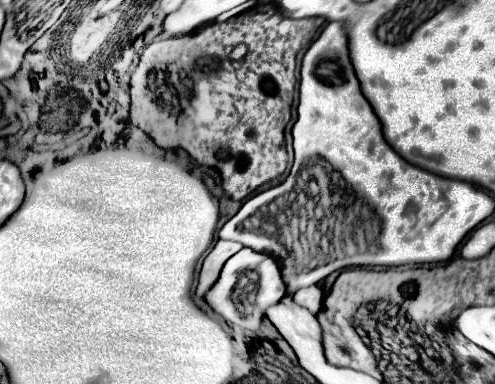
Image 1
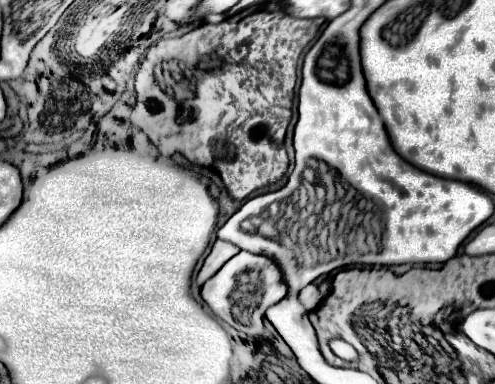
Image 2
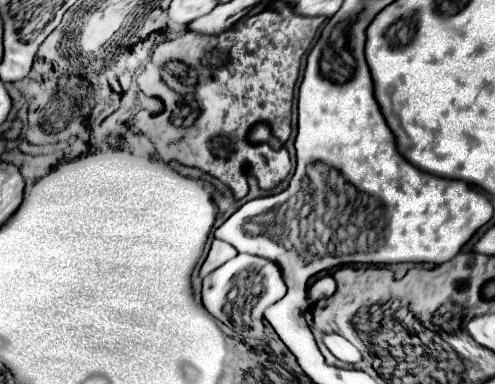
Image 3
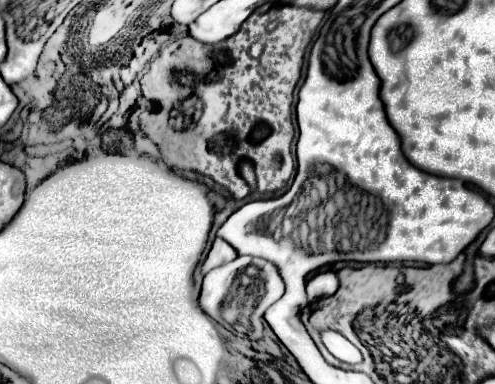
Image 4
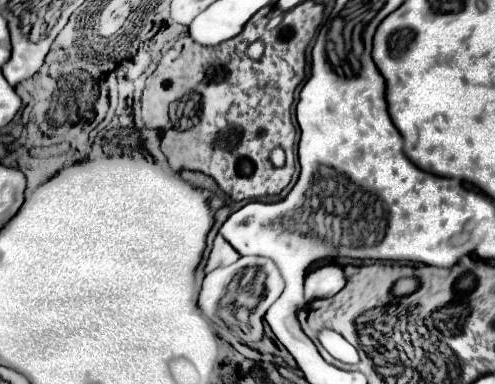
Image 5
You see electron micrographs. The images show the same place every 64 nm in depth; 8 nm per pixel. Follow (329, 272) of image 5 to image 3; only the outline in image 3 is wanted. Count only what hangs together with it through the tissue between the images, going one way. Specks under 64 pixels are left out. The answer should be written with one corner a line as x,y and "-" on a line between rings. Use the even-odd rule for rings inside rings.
332,276
318,278
318,280
312,284
312,288
310,288
310,292
312,292
312,298
314,298
314,300
328,298
328,296
332,296
332,294
334,294
334,290
336,290
336,282
334,282
334,278
332,278

